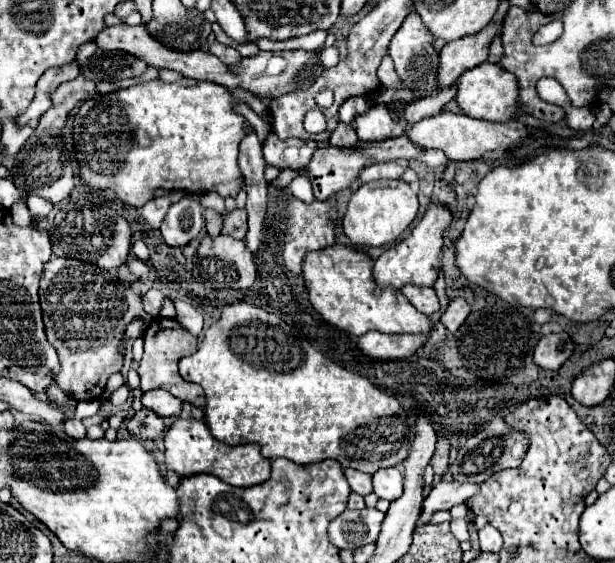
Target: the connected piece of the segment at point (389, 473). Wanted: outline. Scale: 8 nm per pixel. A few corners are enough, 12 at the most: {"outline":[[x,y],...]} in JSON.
{"outline":[[382,468],[374,474],[374,494],[390,500],[402,496],[402,470]]}

